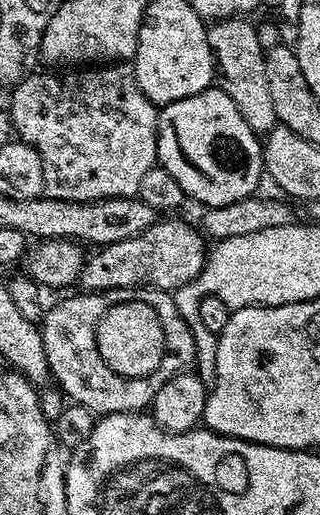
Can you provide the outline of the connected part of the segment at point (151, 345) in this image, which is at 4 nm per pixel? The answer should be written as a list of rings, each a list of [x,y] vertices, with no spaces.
[[[133,300],[132,302],[118,303],[110,307],[104,314],[97,326],[97,348],[104,362],[118,376],[122,377],[146,377],[154,373],[168,351],[168,337],[164,334],[163,326],[160,325],[159,315],[152,306],[146,302]]]

